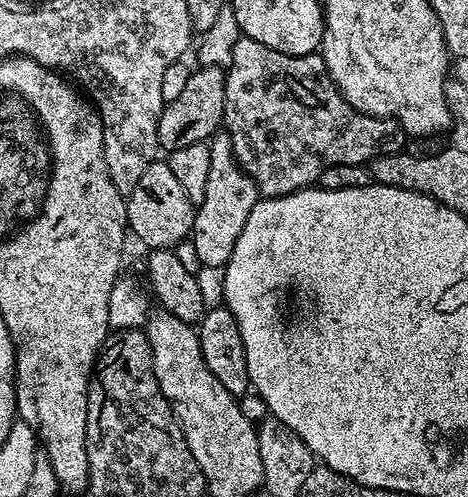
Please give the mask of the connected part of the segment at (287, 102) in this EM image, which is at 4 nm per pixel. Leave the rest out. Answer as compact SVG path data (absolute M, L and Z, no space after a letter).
M245 37L238 39L236 46L232 49L232 61L226 71L226 100L224 101L222 121L225 134L229 135L232 141L232 153L235 161L238 162L242 172L258 186L258 194L262 197L290 195L294 191L313 188L317 184L320 173L324 173L324 169L328 169L332 165L356 165L357 163L366 165L378 155L394 155L405 148L408 138L405 129L396 120L379 119L376 115L365 115L364 112L357 111L355 107L348 105L348 101L332 81L321 54L289 55L288 53L280 53L276 49L268 49L268 45L260 45L260 41L252 41Z

